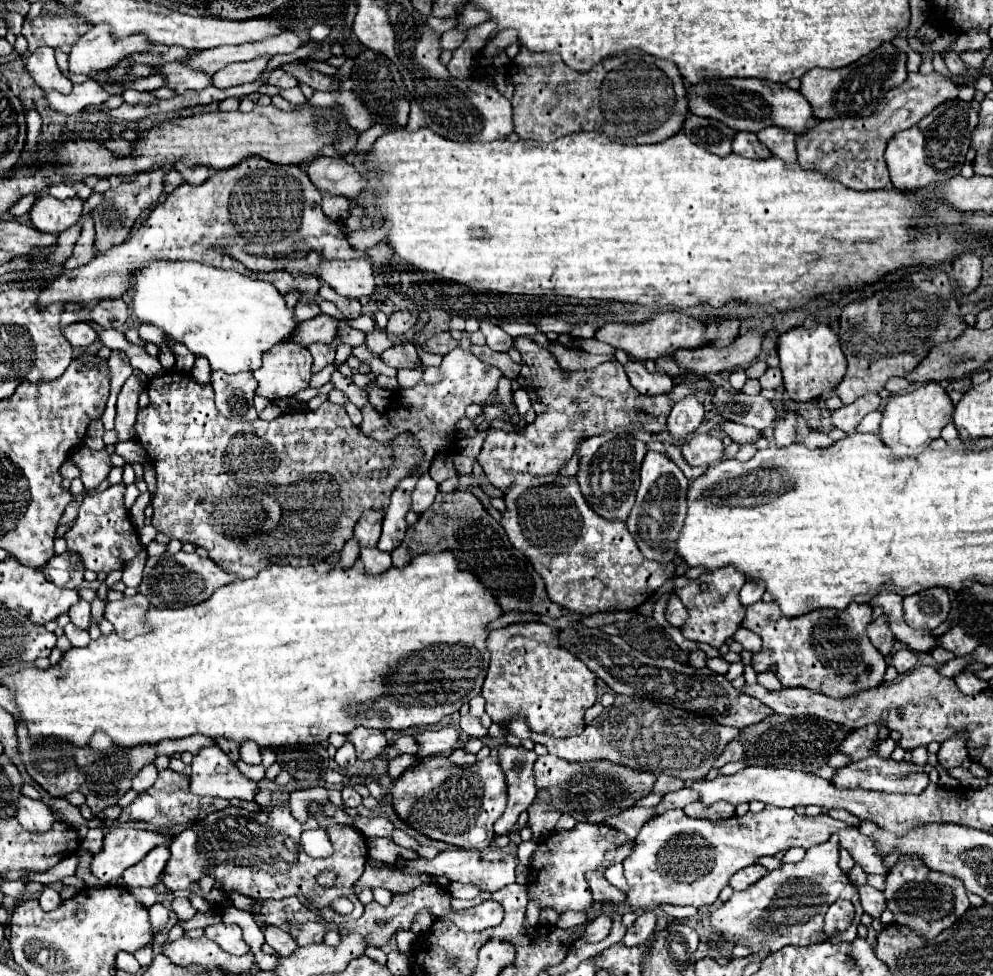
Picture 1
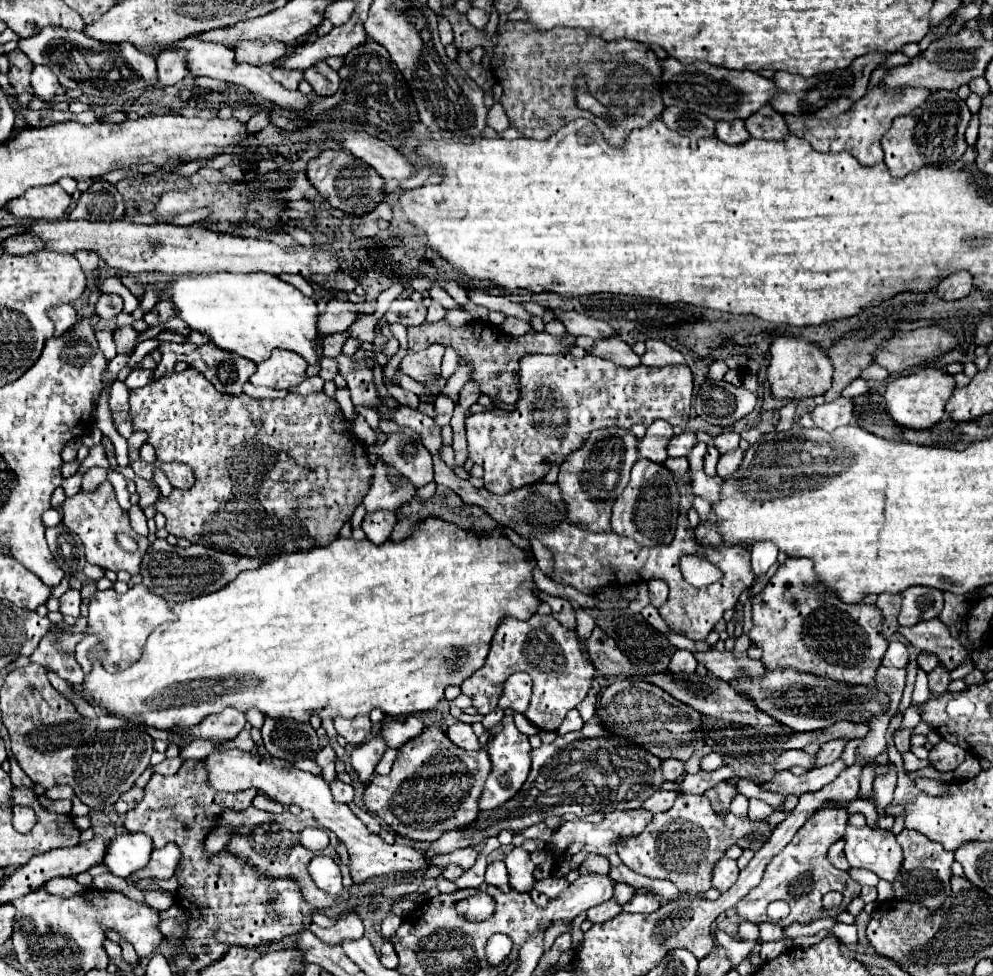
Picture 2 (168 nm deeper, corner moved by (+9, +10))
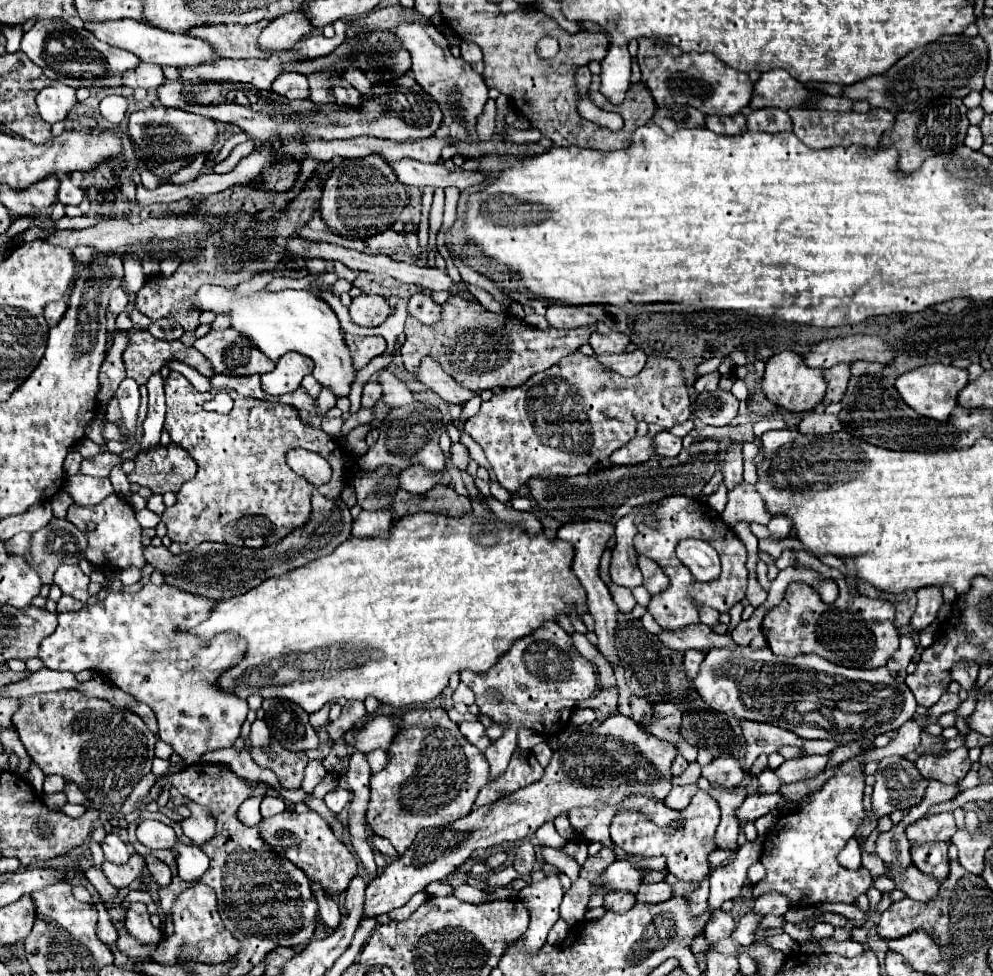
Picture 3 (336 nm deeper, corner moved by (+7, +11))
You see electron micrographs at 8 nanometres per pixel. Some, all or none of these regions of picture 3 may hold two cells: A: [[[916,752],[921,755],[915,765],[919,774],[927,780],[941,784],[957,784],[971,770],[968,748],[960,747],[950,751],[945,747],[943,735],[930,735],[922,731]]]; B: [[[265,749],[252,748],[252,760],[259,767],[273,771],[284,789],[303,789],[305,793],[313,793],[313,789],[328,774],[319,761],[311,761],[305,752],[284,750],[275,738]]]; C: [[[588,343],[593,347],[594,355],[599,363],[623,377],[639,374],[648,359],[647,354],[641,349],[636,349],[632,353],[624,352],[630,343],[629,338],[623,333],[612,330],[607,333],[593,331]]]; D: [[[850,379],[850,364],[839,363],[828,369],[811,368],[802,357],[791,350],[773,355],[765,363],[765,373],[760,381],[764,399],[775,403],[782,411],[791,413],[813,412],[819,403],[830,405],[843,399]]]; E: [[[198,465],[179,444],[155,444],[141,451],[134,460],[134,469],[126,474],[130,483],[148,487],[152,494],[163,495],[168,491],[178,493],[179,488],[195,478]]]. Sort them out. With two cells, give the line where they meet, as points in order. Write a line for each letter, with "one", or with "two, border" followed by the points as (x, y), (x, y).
A: two, border (950, 751), (940, 755), (930, 753), (921, 755)
B: two, border (309, 760), (304, 766), (300, 787)
C: two, border (623, 352), (601, 353), (596, 356)
D: two, border (823, 370), (822, 377), (826, 382), (826, 387), (822, 401)
E: one

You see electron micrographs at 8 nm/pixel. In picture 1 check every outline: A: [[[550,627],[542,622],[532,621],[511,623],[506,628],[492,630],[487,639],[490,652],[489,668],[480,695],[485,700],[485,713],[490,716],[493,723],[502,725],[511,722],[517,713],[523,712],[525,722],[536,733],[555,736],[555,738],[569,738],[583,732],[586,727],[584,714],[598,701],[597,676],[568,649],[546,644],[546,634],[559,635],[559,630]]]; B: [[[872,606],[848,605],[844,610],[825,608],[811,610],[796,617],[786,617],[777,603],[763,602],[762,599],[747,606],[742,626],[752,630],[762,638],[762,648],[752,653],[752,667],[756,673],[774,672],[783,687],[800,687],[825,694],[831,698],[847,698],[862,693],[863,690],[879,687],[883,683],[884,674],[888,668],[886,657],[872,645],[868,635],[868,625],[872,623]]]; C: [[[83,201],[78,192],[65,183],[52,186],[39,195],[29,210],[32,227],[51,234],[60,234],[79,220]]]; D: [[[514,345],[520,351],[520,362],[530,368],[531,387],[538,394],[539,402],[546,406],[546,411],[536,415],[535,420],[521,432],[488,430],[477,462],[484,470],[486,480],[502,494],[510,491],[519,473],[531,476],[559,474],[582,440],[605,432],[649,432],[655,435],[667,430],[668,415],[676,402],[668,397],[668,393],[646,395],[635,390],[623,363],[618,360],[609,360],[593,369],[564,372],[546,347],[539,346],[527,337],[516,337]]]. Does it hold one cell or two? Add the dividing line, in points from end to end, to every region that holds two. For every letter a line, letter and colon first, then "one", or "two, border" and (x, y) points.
A: one
B: one
C: two, border (45, 193), (59, 199), (77, 197)
D: one

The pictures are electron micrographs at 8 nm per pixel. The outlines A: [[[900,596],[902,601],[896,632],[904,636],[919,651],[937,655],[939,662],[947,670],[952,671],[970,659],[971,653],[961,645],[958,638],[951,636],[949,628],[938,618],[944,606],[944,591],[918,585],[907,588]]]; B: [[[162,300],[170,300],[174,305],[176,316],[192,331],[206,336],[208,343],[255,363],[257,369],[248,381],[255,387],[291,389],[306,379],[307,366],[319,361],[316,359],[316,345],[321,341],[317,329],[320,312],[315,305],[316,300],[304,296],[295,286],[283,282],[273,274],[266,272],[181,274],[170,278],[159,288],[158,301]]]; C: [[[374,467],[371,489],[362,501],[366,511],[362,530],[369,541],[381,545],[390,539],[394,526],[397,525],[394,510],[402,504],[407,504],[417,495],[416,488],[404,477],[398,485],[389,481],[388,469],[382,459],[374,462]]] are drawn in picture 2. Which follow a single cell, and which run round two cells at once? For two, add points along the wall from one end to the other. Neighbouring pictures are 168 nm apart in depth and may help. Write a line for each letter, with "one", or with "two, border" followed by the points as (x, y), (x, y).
A: two, border (937, 618), (925, 619), (908, 626), (898, 625)
B: two, border (308, 364), (295, 351), (275, 348), (268, 357), (256, 365)
C: two, border (393, 511), (382, 509), (366, 513)

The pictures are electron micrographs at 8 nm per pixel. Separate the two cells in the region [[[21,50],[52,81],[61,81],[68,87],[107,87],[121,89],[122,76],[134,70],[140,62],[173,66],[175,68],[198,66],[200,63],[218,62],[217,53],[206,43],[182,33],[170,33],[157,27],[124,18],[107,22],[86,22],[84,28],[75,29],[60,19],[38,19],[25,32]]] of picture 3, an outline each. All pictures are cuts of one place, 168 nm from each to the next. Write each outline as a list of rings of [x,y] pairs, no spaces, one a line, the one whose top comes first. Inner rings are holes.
[[[124,18],[107,22],[86,22],[84,28],[91,31],[99,41],[130,51],[143,63],[183,68],[198,66],[200,63],[218,62],[217,53],[214,52],[214,48],[211,48],[210,43],[195,37],[185,36],[182,33],[160,30],[148,25],[146,21],[140,22]]]
[[[38,19],[23,35],[20,49],[31,62],[43,70],[47,78],[61,81],[74,89],[79,87],[121,89],[123,74],[134,70],[140,63],[139,58],[130,51],[103,43],[91,31],[85,28],[75,29],[60,19]]]

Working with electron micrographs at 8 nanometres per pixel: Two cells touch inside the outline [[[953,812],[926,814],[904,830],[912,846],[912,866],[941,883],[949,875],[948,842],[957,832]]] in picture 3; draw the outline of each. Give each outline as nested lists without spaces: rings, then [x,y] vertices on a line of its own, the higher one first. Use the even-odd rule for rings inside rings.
[[[953,812],[926,814],[915,823],[907,825],[904,830],[911,846],[924,845],[936,841],[950,842],[951,836],[957,832]]]
[[[936,841],[924,845],[912,846],[912,866],[917,867],[926,875],[933,876],[941,883],[949,875],[950,860],[948,857],[948,842]]]

